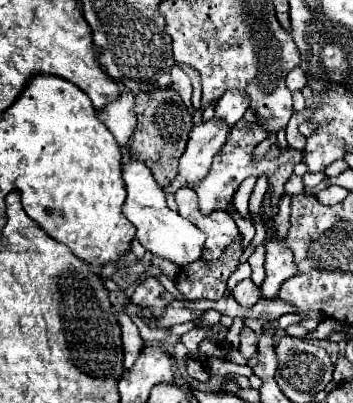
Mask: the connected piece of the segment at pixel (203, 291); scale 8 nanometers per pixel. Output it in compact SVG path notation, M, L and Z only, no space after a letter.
M243 237L235 239L219 259L193 261L181 267L177 275L177 289L185 299L221 299L227 291L227 279L237 269L243 255Z

